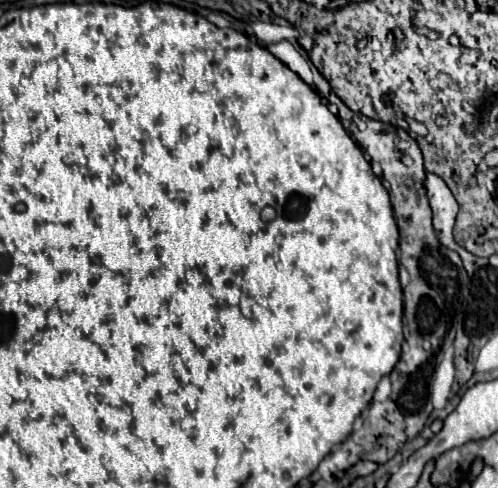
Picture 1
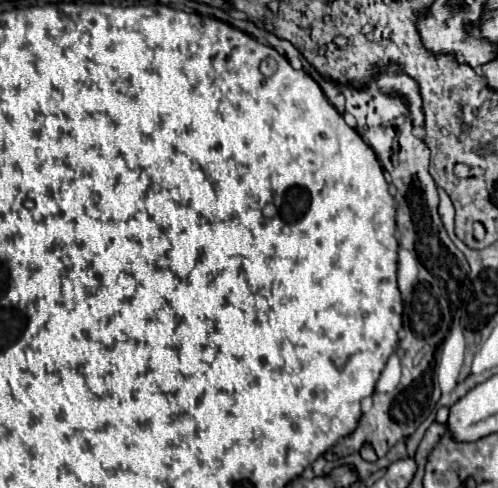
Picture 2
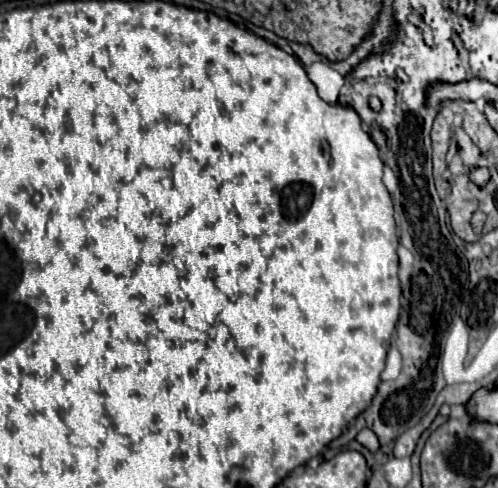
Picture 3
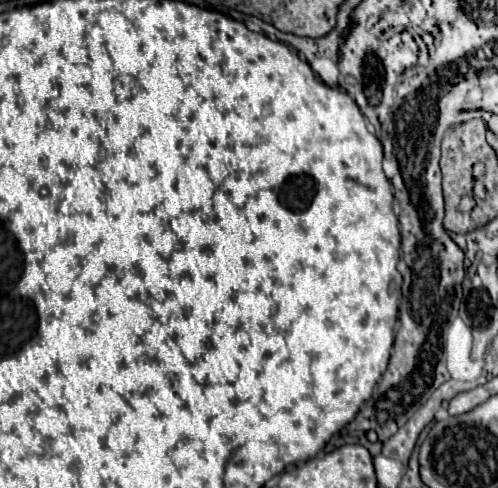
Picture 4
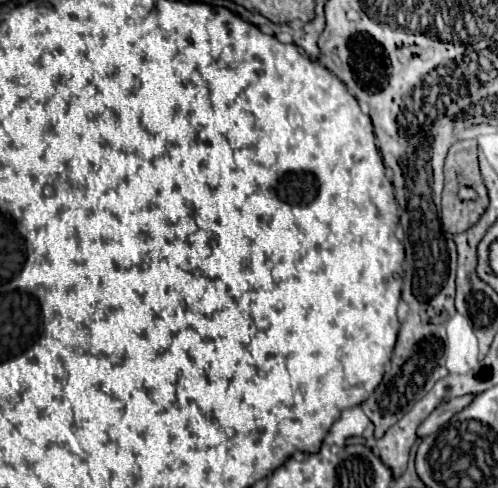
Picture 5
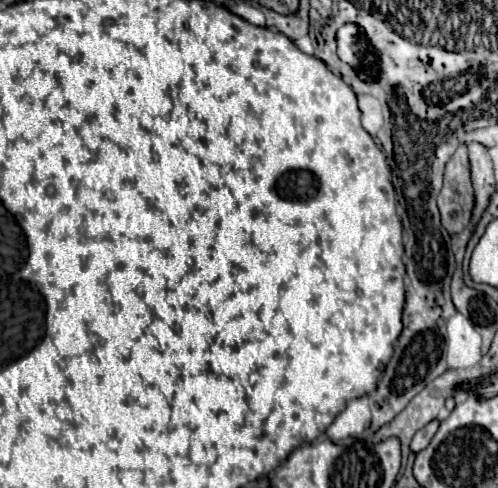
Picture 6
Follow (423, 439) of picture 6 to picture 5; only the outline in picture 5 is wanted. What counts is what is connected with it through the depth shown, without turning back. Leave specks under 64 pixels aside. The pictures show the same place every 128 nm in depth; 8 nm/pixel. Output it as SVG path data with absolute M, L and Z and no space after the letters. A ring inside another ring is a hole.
M466 394L466 396L458 396L458 398L452 398L452 400L444 402L444 404L440 404L440 406L428 416L428 420L424 420L424 424L420 424L418 436L424 438L424 436L436 432L436 428L444 426L454 414L462 412L474 398L476 398L476 394Z

